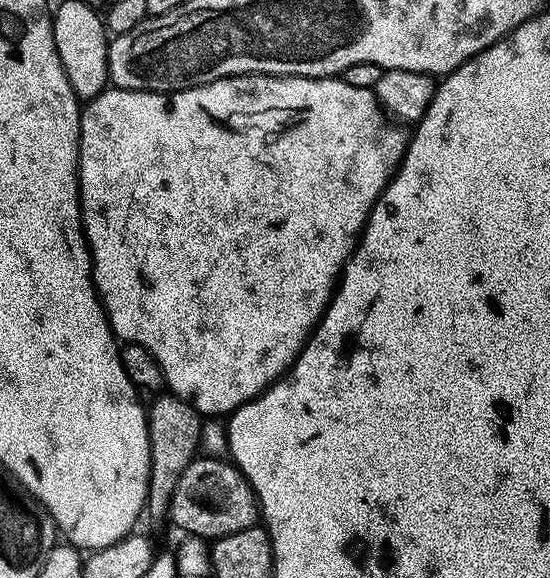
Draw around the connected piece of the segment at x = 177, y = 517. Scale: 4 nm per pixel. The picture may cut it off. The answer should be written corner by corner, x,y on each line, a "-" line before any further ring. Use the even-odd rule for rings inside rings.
196,457
182,472
170,500
170,520
184,533
204,540
224,538
258,525
259,505
243,474
230,461
206,457

